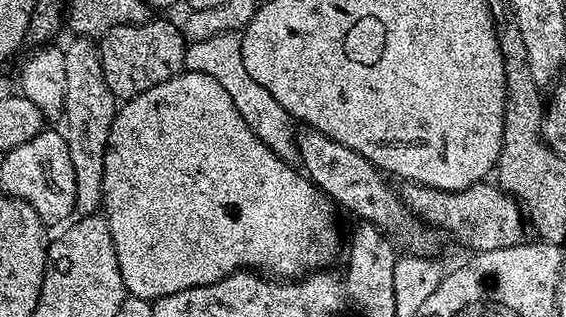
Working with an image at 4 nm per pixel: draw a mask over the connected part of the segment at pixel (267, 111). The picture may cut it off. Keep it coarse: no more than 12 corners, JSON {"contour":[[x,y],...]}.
{"contour":[[241,39],[190,43],[184,69],[219,82],[249,128],[285,164],[297,130],[243,63]]}

